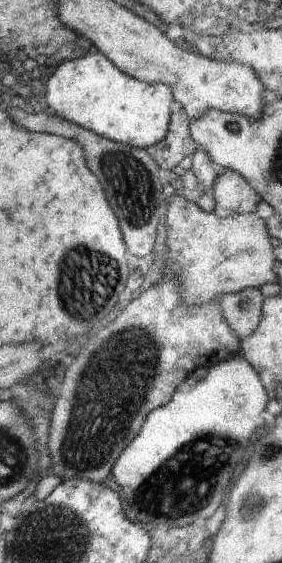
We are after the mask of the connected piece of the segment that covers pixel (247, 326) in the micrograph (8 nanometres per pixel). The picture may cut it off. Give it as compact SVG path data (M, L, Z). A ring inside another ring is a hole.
M257 288L219 297L219 301L223 318L237 338L246 337L255 330L264 301Z

